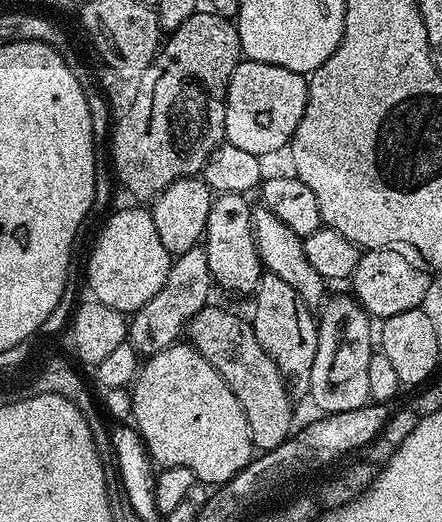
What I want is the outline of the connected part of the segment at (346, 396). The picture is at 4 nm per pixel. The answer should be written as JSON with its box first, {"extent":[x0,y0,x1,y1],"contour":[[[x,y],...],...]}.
{"extent":[308,295,375,415],"contour":[[[352,295],[330,296],[317,322],[317,334],[319,347],[311,367],[308,400],[313,400],[325,415],[363,407],[369,401],[367,363],[375,352],[375,325],[369,314]]]}

